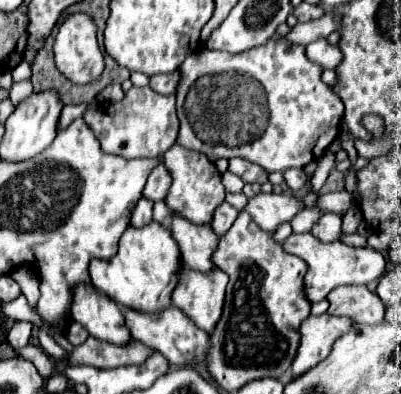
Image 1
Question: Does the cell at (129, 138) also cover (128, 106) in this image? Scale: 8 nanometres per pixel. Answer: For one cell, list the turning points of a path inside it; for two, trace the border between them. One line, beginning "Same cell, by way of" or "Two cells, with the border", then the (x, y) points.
Same cell, by way of (132, 122)

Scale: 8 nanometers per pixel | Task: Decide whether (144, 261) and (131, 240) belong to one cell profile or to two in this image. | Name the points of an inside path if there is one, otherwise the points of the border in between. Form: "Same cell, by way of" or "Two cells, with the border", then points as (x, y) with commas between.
Same cell, by way of (136, 252)

